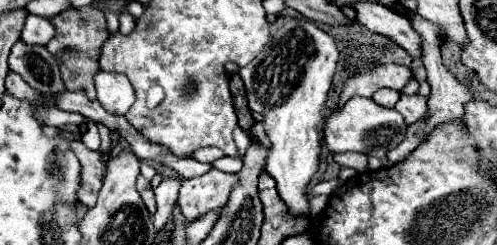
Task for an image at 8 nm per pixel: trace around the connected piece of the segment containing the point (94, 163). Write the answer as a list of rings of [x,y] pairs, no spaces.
[[[71,142],[69,148],[81,162],[81,188],[77,190],[77,200],[83,202],[87,208],[91,208],[97,202],[97,192],[101,188],[101,176],[103,176],[101,154],[89,150],[83,142]]]

